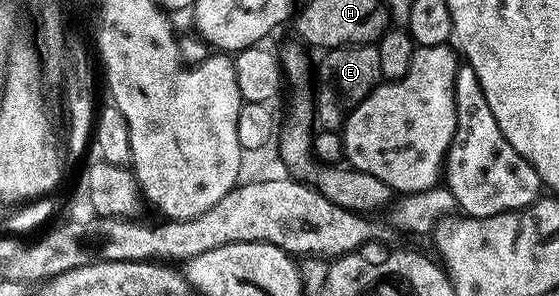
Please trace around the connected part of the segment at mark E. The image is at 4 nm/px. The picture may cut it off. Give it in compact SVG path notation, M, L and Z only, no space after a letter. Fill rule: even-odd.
M363 45L360 47L335 47L327 50L322 59L322 68L317 68L316 98L314 113L316 123L321 130L335 133L343 130L348 114L347 109L366 100L366 96L379 86L380 53L377 46ZM342 107L346 107L345 109Z

